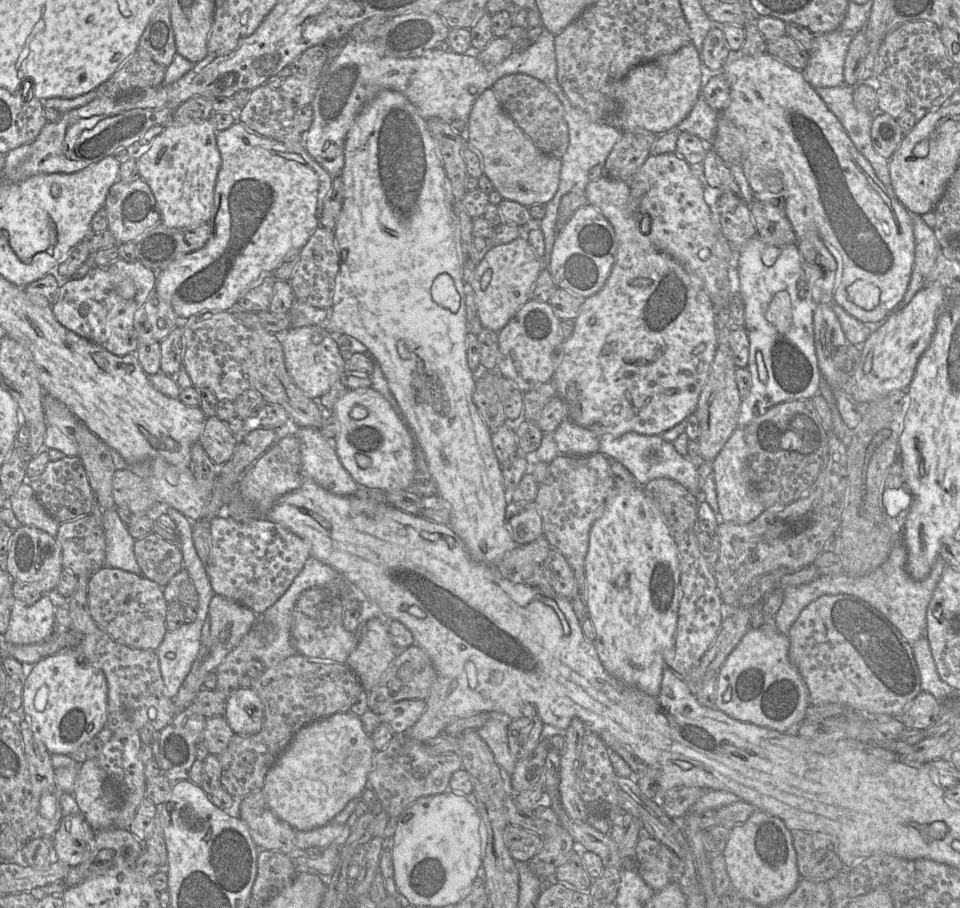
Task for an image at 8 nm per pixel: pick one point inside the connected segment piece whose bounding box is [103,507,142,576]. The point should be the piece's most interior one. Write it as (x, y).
(120, 554)

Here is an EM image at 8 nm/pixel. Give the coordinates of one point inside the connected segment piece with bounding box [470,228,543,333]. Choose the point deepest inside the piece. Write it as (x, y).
(502, 282)

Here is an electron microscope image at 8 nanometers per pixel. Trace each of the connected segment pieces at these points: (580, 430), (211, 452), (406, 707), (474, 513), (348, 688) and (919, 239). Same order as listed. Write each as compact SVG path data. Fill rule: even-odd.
M566 418L553 432L561 455L591 455L599 452L599 436L590 429Z
M216 416L206 420L199 443L207 456L218 467L221 467L232 458L238 444L235 435L229 431L225 422Z
M408 699L391 704L379 715L380 721L390 724L394 734L406 734L426 708L425 700Z
M383 90L368 102L355 118L346 135L344 157L345 163L340 173L343 184L343 206L334 229L340 259L339 273L336 278L334 301L329 316L319 326L330 334L345 334L361 342L367 348L367 353L373 361L380 365L389 389L402 412L402 417L412 431L413 437L415 436L416 446L419 446L423 451L429 472L437 486L437 495L449 506L451 514L449 525L463 541L472 558L478 562L495 566L508 551L518 544L513 540L505 521L506 506L509 499L502 482L502 465L492 447L492 432L482 420L473 401L474 377L476 377L476 374L473 374L467 365L466 335L468 324L466 320L465 283L460 269L460 222L454 213L455 200L446 177L440 150L427 127L427 120L420 116L408 99L397 91ZM441 274L451 276L460 295L460 308L455 313L438 305L432 299L432 284Z
M300 653L285 658L273 667L265 668L260 676L253 679L251 688L257 692L264 705L262 729L254 735L234 735L226 750L219 755L221 786L238 800L263 788L266 774L300 728L337 712L349 712L351 705L364 690L358 677L346 662L307 658Z
M912 214L912 216L915 261L908 289L897 309L906 306L914 295L925 286L925 279L932 269L938 254L941 252L933 229L923 221L920 215Z

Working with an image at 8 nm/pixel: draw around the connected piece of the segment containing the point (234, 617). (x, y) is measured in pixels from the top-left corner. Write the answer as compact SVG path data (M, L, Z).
M214 595L211 599L208 618L210 620L210 636L207 642L201 645L190 672L178 693L171 699L179 712L194 701L198 692L203 688L205 676L209 672L216 670L226 656L239 644L242 638L259 620L259 616L248 607L220 595Z

